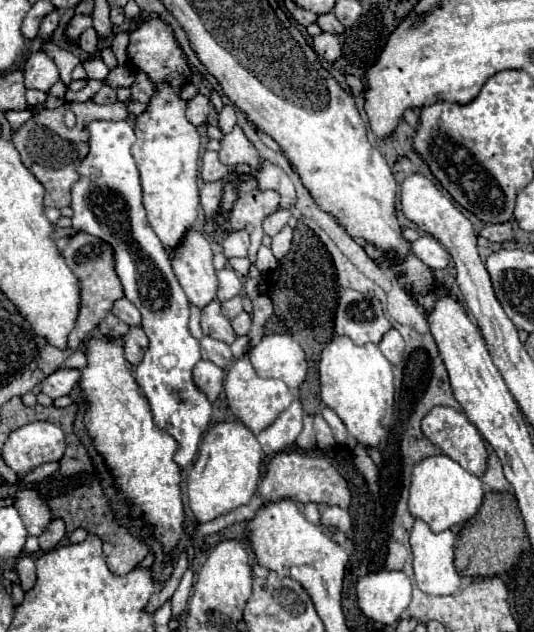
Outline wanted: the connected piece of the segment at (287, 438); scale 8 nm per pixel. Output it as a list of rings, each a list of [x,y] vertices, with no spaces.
[[[296,399],[268,429],[258,435],[258,443],[262,445],[264,453],[274,455],[292,445],[302,431],[302,417],[302,403]]]

